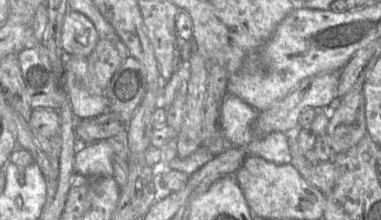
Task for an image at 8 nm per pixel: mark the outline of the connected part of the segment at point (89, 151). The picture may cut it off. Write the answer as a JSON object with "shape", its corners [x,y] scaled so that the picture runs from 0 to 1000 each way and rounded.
{"shape":[[[283,636],[213,659],[197,695],[194,773],[220,800],[297,805],[299,700]]]}

